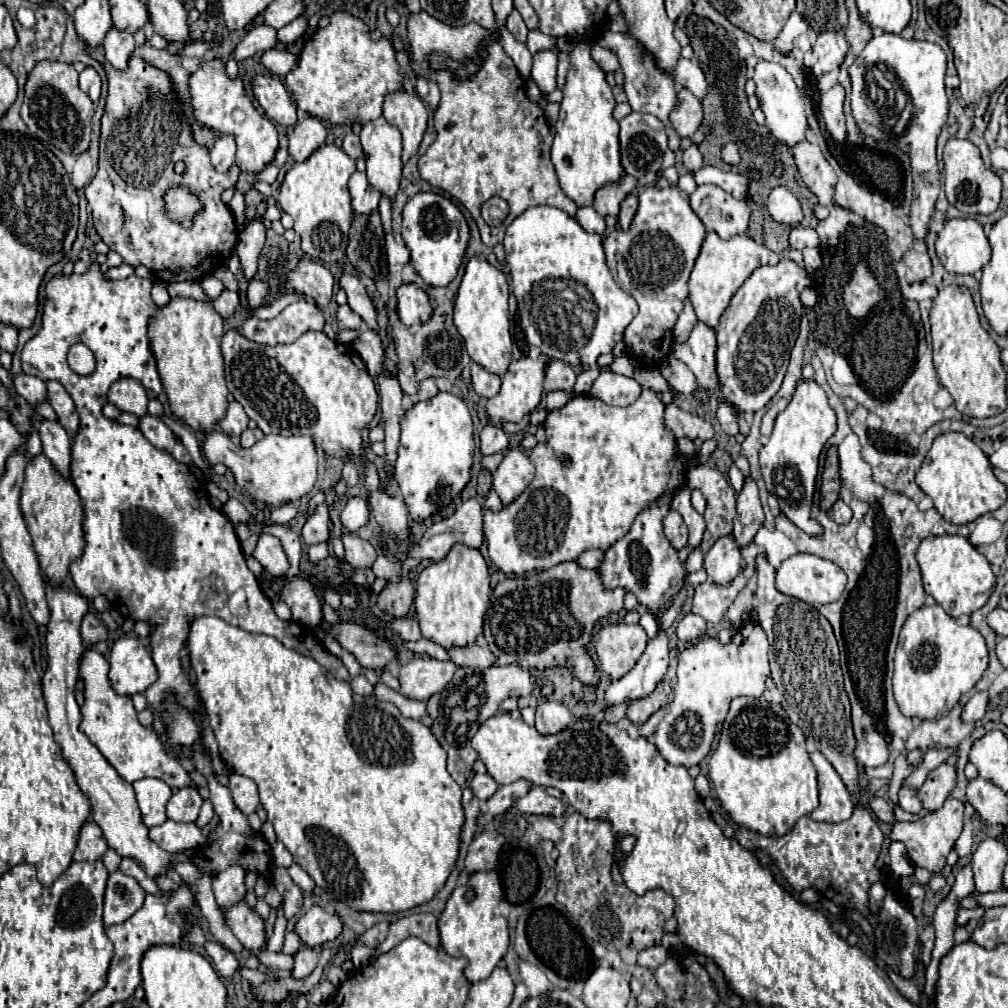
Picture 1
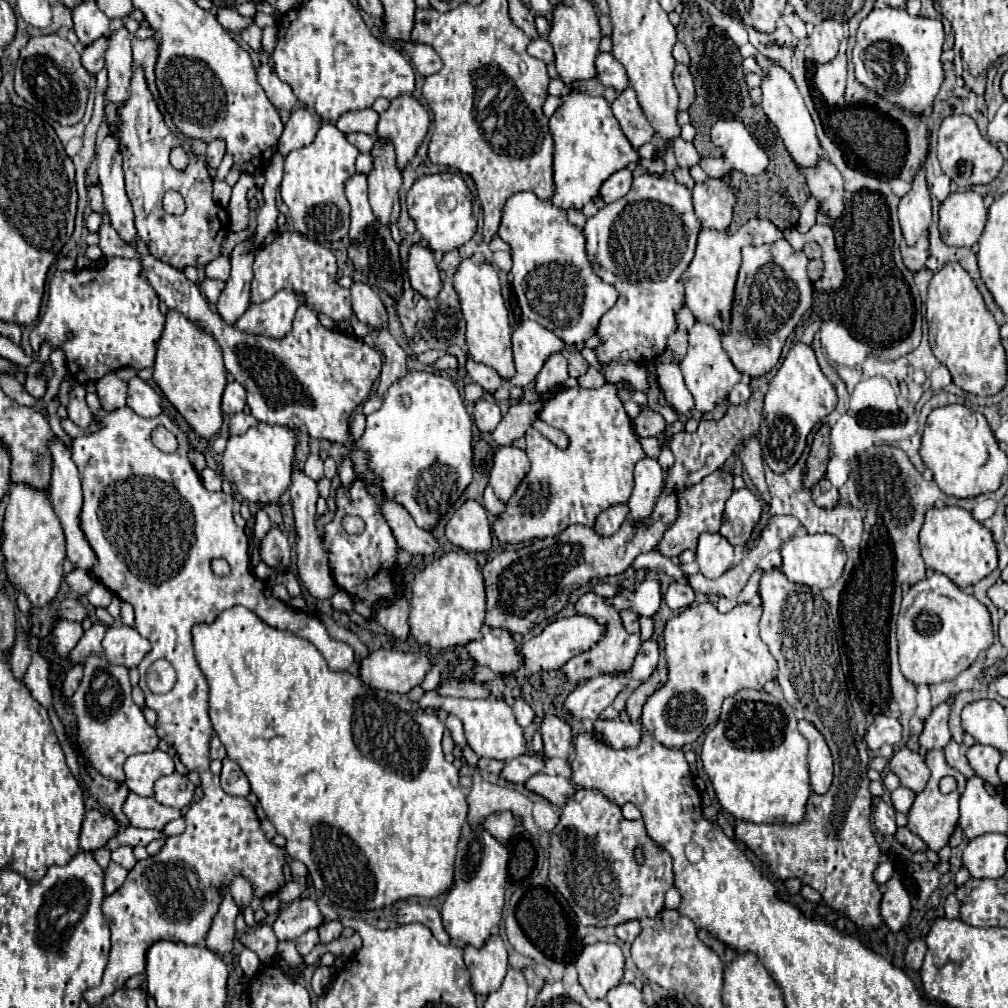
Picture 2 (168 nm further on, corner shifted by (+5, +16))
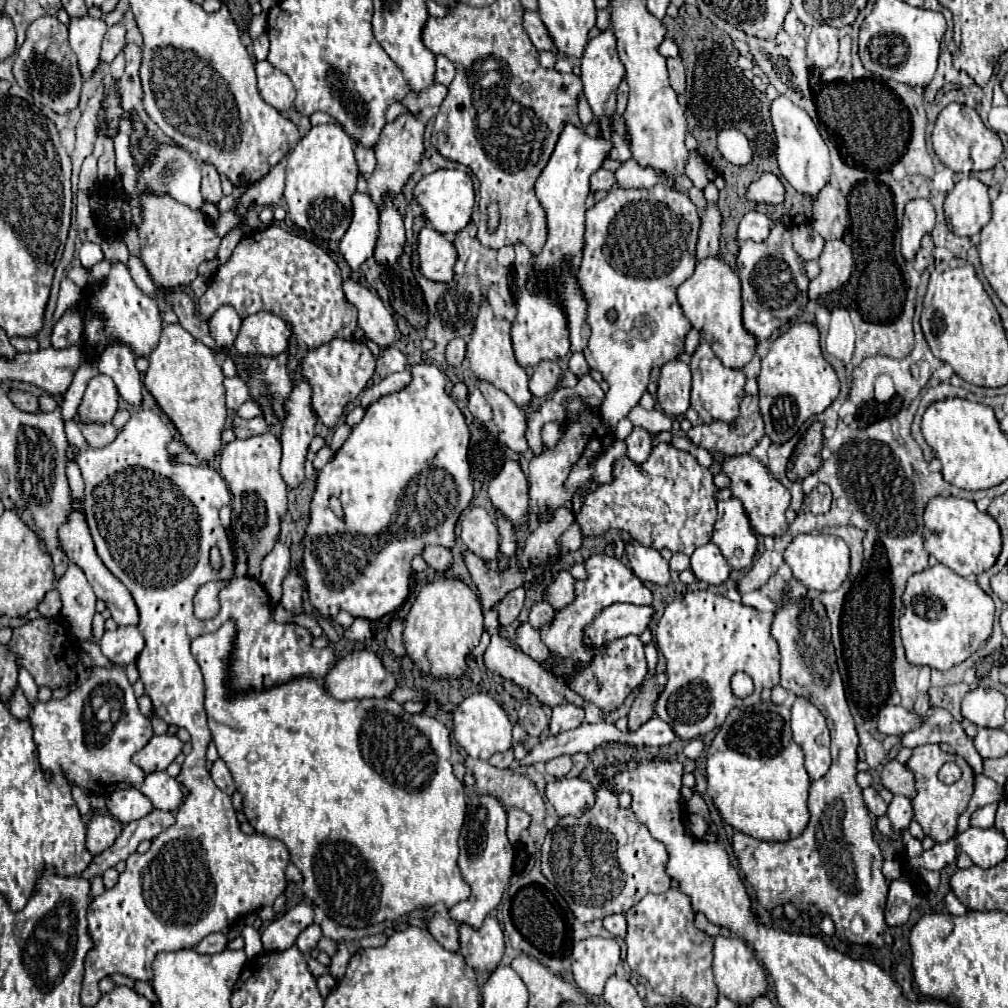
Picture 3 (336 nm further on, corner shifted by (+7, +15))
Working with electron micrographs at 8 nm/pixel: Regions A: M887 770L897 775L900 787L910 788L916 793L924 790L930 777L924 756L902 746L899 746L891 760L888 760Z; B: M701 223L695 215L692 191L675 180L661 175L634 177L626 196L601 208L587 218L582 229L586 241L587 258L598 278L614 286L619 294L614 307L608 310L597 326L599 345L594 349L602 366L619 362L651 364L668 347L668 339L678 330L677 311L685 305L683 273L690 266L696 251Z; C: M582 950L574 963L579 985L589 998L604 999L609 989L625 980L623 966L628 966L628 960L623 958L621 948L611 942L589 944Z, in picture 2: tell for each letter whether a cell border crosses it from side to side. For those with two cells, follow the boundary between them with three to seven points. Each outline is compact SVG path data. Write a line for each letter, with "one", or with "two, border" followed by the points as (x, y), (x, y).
A: one
B: one
C: one

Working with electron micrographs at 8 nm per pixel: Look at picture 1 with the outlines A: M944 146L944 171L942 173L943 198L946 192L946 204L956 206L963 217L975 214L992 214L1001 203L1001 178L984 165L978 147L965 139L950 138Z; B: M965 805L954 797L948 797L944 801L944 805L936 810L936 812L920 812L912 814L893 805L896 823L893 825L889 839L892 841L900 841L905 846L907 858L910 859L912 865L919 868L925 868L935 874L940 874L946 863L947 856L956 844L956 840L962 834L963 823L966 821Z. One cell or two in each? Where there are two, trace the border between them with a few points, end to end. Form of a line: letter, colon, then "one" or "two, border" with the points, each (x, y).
A: one
B: two, border (924, 812), (915, 821), (896, 821)

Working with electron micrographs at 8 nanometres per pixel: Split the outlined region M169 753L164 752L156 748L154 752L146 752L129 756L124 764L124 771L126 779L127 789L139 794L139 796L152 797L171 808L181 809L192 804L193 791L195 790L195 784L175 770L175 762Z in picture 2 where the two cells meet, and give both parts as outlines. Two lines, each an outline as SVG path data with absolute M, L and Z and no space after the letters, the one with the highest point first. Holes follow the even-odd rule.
M156 748L154 752L146 752L129 756L124 764L127 789L139 796L152 797L154 784L161 776L173 774L175 762L169 753Z
M173 772L173 774L161 776L155 782L152 798L165 806L178 808L180 811L192 804L195 788L195 784L187 776Z

